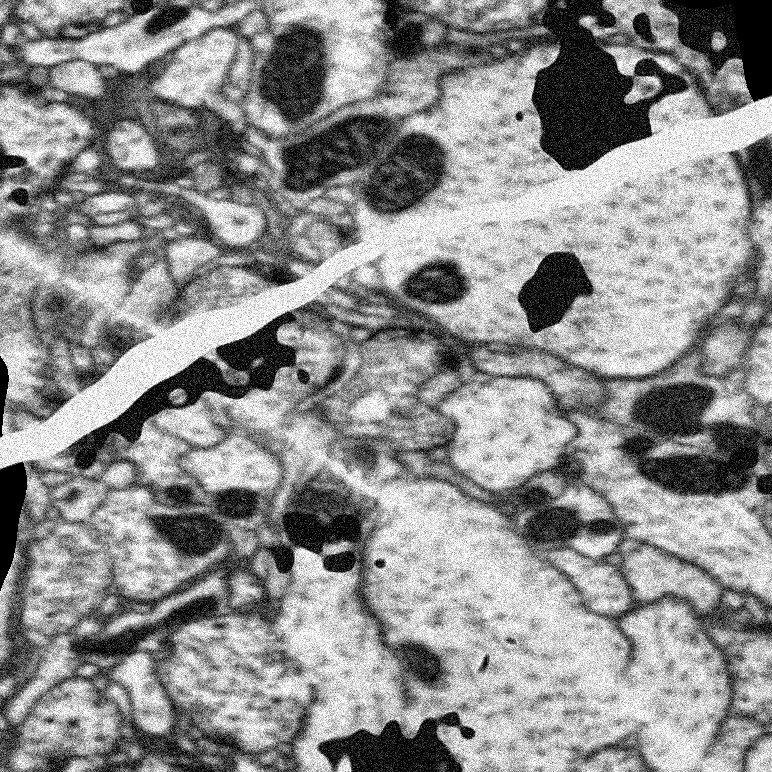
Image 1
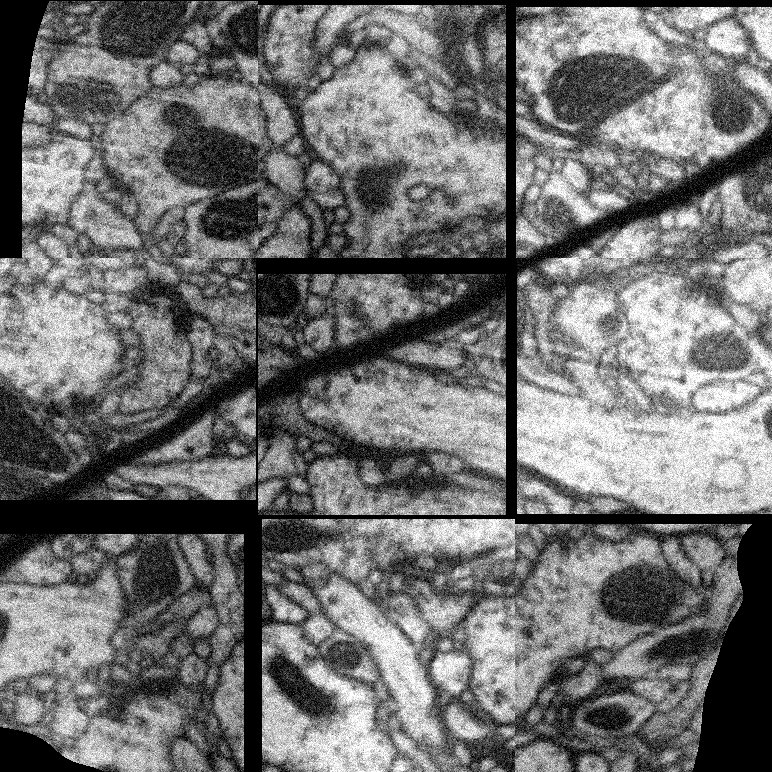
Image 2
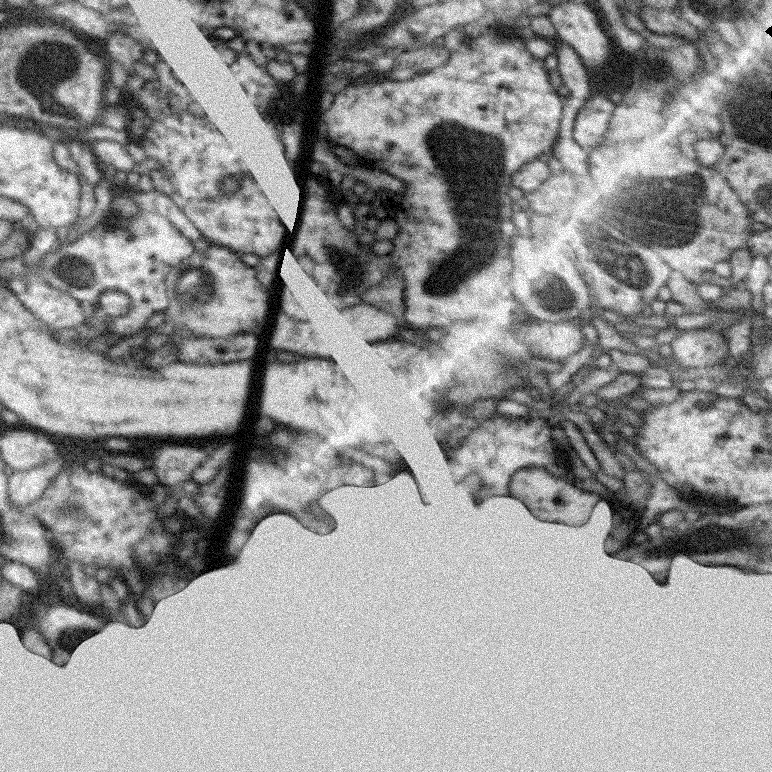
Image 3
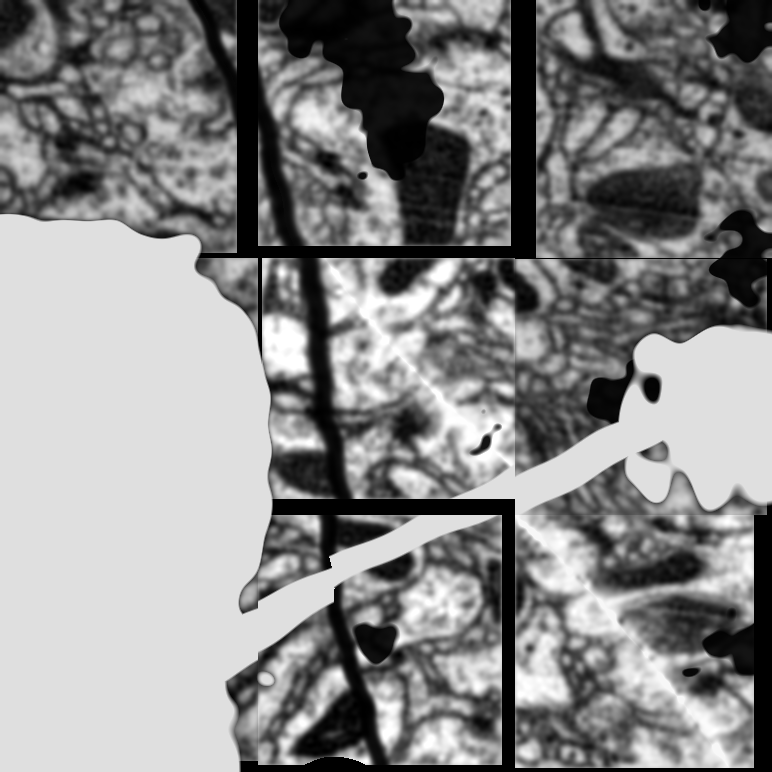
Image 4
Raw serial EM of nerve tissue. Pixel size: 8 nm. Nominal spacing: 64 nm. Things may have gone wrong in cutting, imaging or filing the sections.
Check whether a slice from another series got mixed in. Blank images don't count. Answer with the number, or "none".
1

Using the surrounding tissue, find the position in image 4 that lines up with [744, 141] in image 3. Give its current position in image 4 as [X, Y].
[744, 126]

